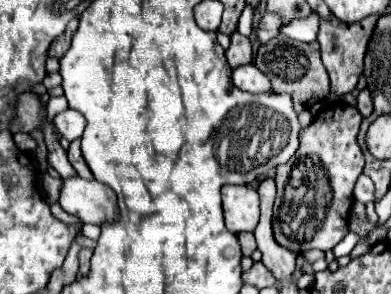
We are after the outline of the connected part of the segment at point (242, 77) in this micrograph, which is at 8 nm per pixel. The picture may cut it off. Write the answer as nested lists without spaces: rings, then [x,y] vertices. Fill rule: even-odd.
[[[240,65],[232,71],[232,83],[242,89],[242,91],[250,91],[250,93],[264,93],[264,91],[272,91],[268,77],[254,65]]]

